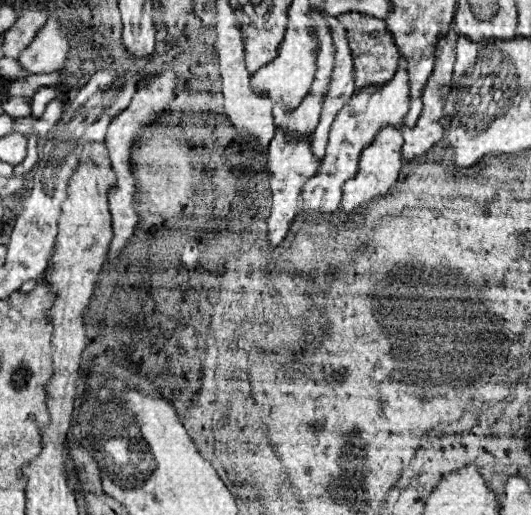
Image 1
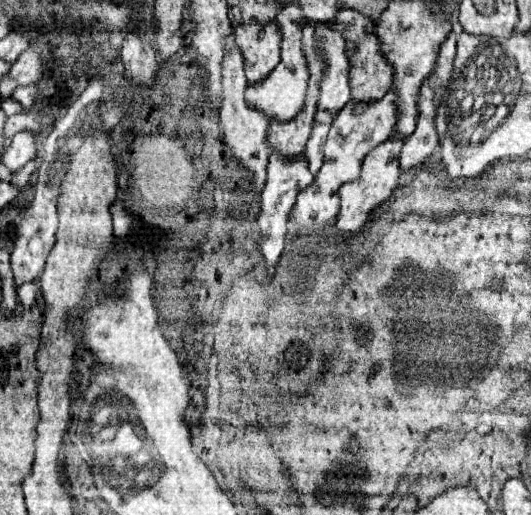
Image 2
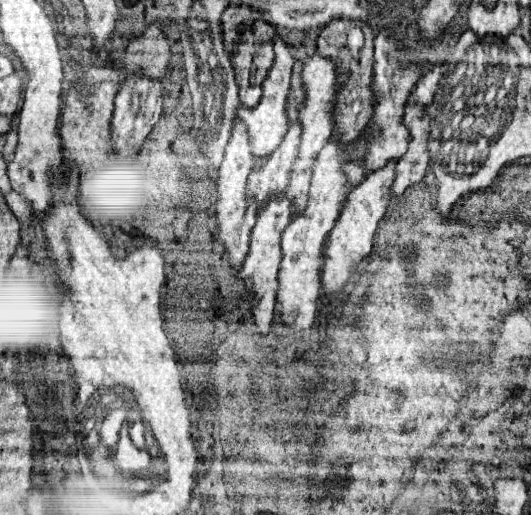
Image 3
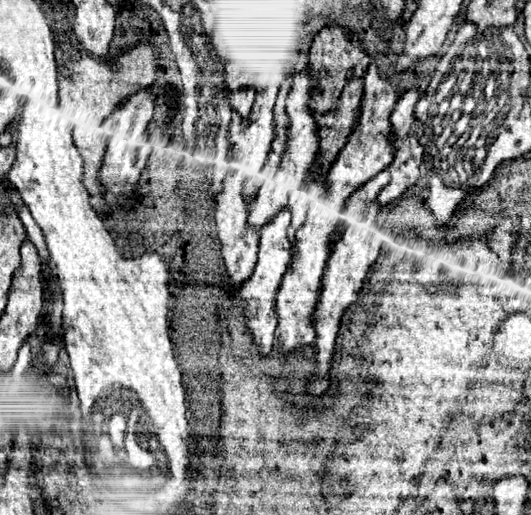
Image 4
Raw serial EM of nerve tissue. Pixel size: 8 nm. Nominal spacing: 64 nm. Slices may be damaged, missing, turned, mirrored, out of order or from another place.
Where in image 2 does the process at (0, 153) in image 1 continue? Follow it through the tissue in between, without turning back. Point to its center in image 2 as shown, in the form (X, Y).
(23, 149)

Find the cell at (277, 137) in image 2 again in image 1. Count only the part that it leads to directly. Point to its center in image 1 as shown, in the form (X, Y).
(302, 122)

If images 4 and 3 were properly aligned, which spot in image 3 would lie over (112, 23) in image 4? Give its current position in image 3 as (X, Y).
(117, 25)

